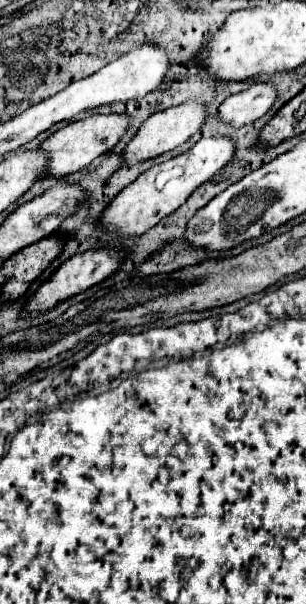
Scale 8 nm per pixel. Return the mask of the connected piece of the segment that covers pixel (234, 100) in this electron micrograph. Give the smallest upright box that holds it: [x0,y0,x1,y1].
[217,83,277,129]

